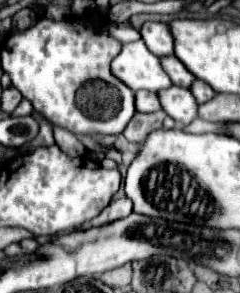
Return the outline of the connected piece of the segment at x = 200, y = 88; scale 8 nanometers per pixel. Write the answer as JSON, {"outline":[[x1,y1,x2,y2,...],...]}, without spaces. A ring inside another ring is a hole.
{"outline":[[198,78,192,82,190,92,194,94,194,98,196,98,198,104,204,104,206,100,212,100,212,96,214,96,214,90,212,90,206,82,202,82,202,80,198,80]]}

